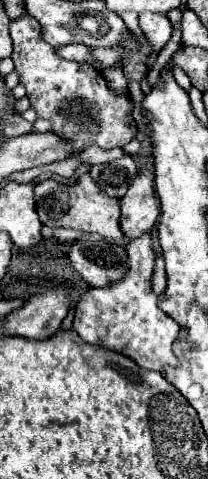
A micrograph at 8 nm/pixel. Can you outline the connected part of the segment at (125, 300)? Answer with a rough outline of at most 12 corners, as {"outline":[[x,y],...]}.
{"outline":[[152,236],[130,240],[128,274],[90,288],[72,330],[162,372],[180,326],[152,290]]}

